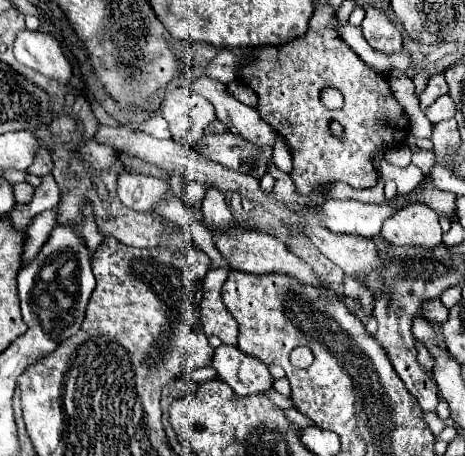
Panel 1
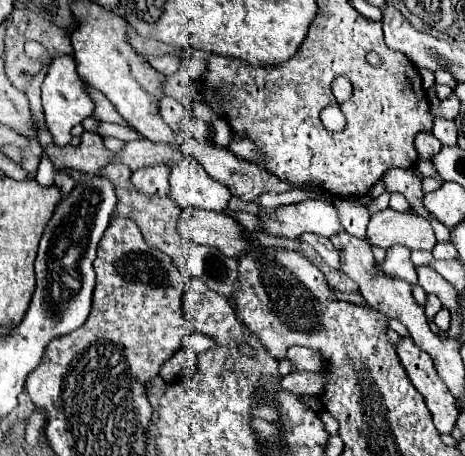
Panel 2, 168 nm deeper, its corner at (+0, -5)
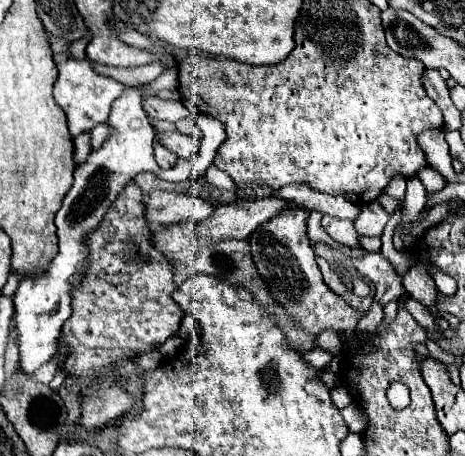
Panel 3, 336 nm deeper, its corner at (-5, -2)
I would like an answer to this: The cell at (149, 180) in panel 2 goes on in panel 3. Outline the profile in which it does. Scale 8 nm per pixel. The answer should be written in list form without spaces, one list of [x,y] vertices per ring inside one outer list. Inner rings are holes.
[[[155,141],[155,161],[161,169],[169,169],[177,163],[177,155],[173,151],[169,151],[165,145],[161,145],[159,141]]]

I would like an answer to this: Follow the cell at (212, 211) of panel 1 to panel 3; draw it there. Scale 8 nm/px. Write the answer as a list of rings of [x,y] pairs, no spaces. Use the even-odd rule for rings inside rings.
[[[215,165],[207,167],[207,183],[219,187],[219,189],[227,189],[227,191],[235,191],[235,183],[231,181],[231,177],[227,177],[227,173],[223,173],[221,169],[217,169]]]

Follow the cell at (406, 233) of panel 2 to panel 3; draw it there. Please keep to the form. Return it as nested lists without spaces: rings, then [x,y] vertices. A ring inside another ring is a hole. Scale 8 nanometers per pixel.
[[[369,201],[367,205],[361,207],[361,215],[355,219],[355,231],[359,235],[381,235],[383,227],[387,225],[389,215],[385,213],[385,209],[379,205],[379,201]]]

